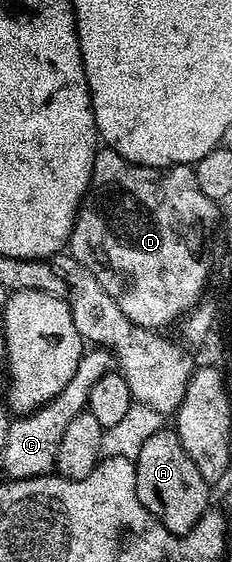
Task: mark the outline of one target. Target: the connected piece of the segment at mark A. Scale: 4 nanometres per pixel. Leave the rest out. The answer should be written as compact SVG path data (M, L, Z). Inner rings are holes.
M174 429L159 430L149 440L145 440L141 452L134 458L135 487L141 504L171 534L188 534L201 520L203 513L209 508L207 490L209 484L197 472L197 464L189 460L185 448Z

